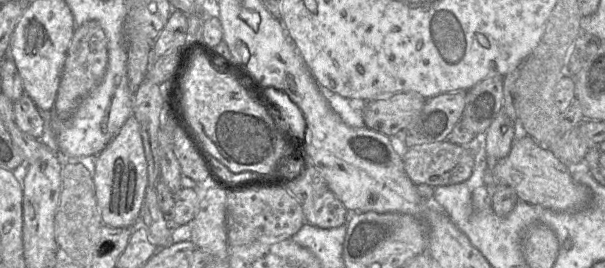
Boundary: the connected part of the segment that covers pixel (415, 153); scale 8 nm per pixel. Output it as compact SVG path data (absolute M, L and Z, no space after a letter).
M449 141L409 148L402 156L402 161L406 175L415 186L426 184L440 187L463 183L471 177L474 168L471 151Z

